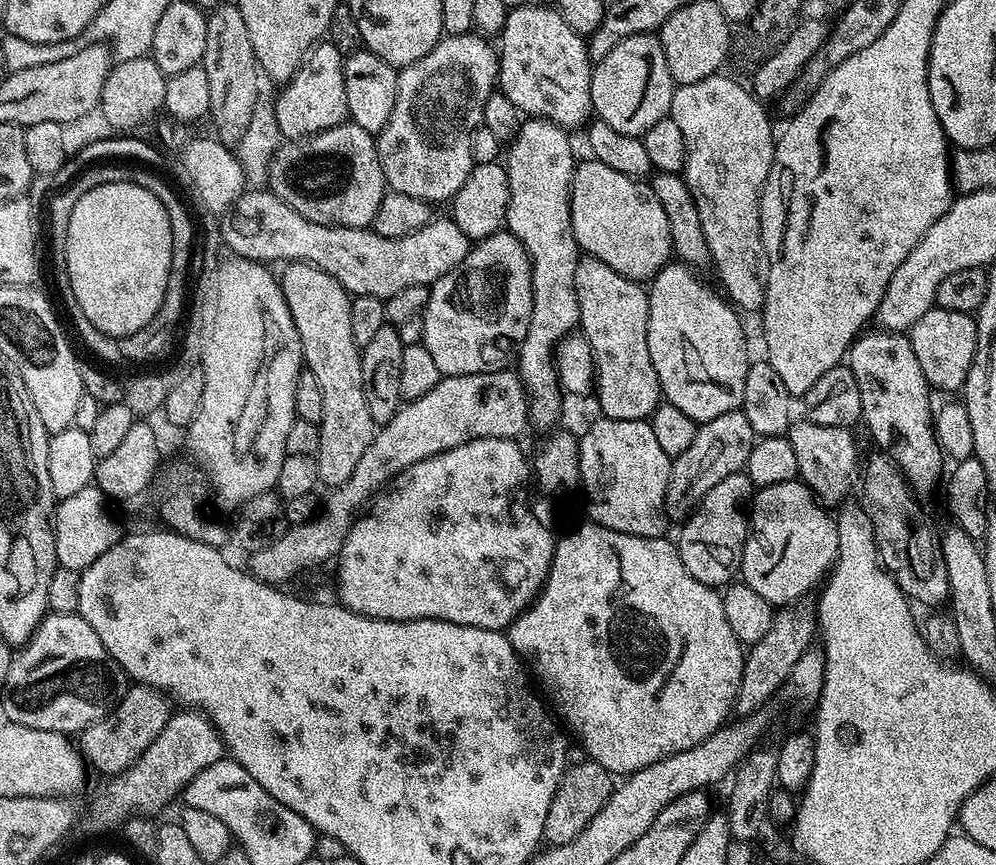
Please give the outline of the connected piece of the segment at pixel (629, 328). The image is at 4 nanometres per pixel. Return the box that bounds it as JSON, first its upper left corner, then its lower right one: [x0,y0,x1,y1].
[574,254,662,420]

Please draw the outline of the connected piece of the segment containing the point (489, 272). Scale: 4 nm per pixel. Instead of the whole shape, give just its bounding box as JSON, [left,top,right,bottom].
[424,230,532,377]

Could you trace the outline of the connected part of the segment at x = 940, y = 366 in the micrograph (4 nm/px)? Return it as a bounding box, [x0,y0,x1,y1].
[910,307,976,394]

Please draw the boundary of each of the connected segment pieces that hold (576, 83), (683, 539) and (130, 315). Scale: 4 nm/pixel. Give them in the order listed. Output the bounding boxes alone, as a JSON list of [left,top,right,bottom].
[[498,6,592,130],[678,471,754,586],[62,182,172,337]]

